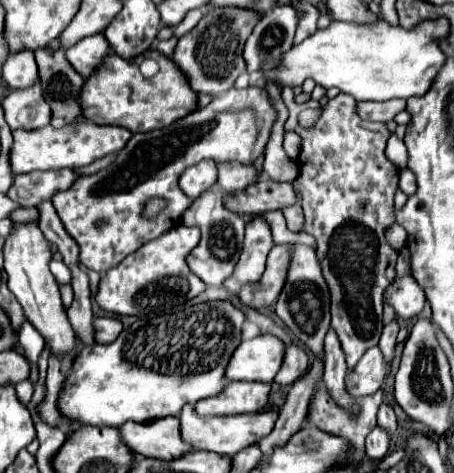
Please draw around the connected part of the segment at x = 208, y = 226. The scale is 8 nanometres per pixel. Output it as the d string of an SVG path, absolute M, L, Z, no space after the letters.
M219 184L211 186L207 192L203 192L193 206L183 214L183 224L187 226L197 226L201 230L201 240L199 244L189 252L187 256L187 266L195 276L199 276L207 286L221 286L231 272L235 272L235 264L239 260L239 252L243 246L243 230L245 222L233 212L227 212L221 204L223 190Z

